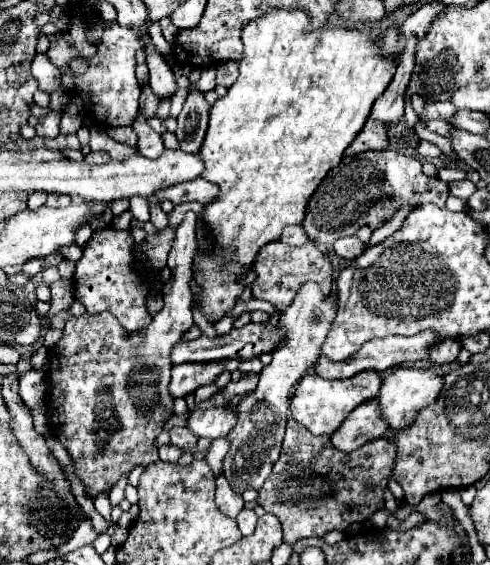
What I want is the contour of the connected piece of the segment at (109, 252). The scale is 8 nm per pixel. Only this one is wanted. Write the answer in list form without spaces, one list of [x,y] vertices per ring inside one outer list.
[[[112,226],[96,230],[92,238],[86,242],[82,258],[76,262],[74,290],[76,300],[80,300],[86,306],[88,314],[100,314],[108,310],[118,318],[118,322],[126,330],[136,332],[146,328],[152,318],[146,310],[148,280],[132,268],[132,248],[134,242],[130,230],[116,230]]]

